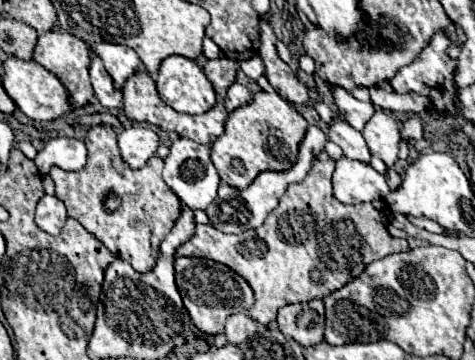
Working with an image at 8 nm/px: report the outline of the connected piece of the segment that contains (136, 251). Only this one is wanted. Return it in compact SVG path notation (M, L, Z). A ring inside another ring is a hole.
M110 126L90 128L84 142L88 148L88 162L82 170L50 170L50 176L56 184L56 196L64 202L68 216L78 220L114 256L130 262L138 272L152 270L162 238L170 232L182 212L178 196L162 180L164 160L154 156L150 158L150 162L146 162L144 168L130 170L118 154L116 132ZM108 194L116 194L120 198L120 206L116 210L106 208L104 198Z

